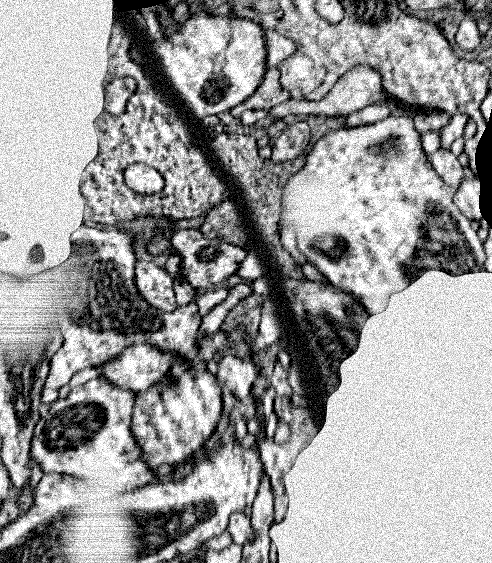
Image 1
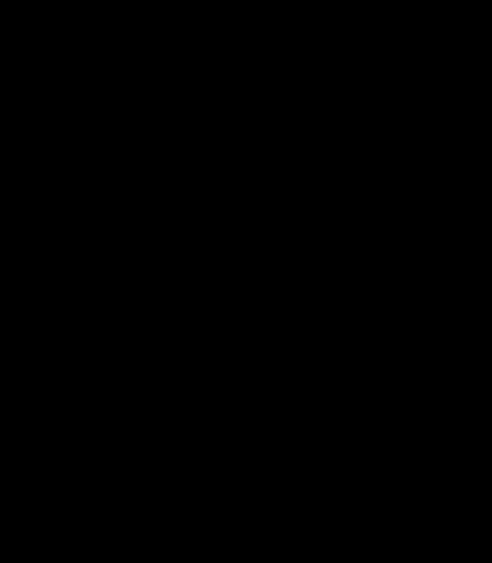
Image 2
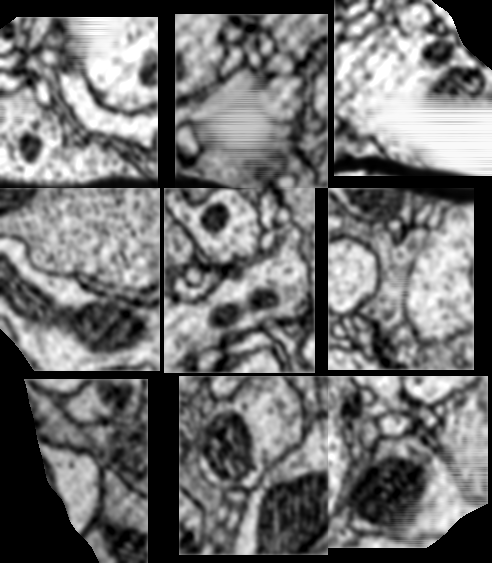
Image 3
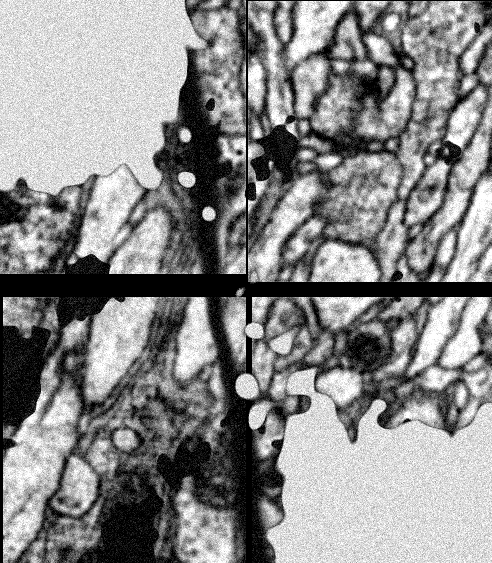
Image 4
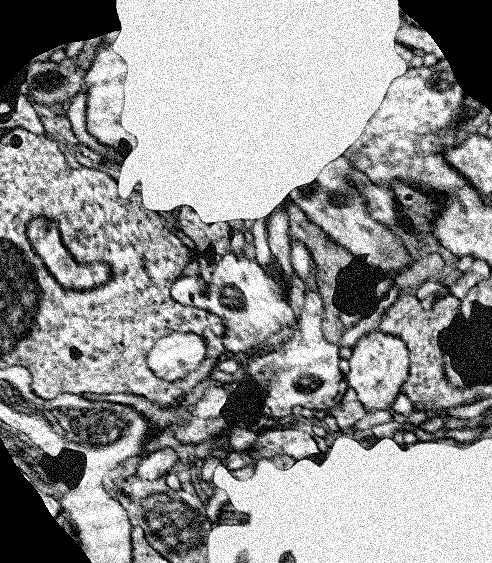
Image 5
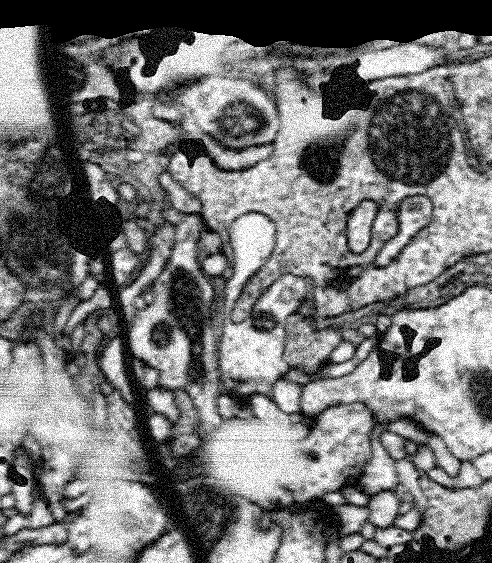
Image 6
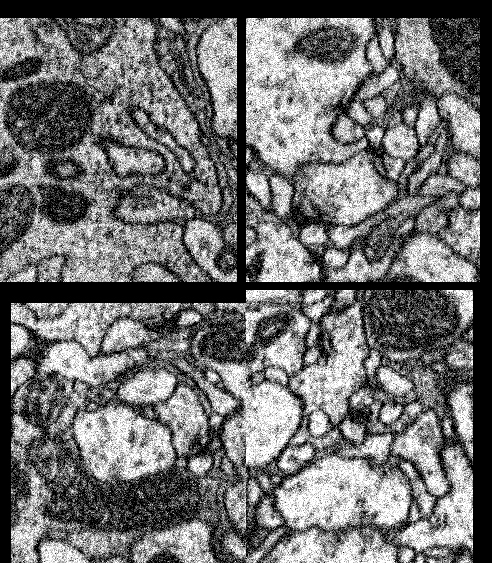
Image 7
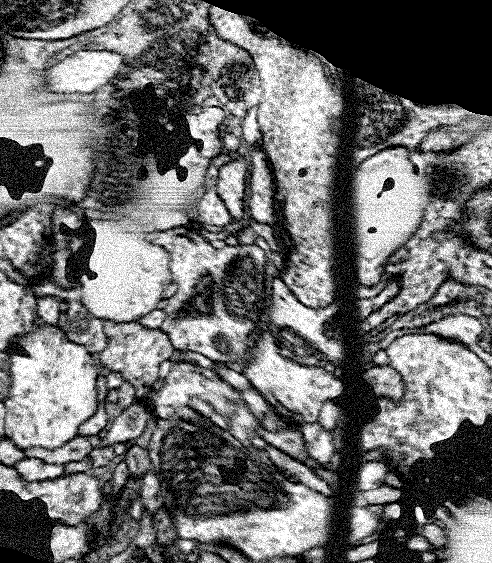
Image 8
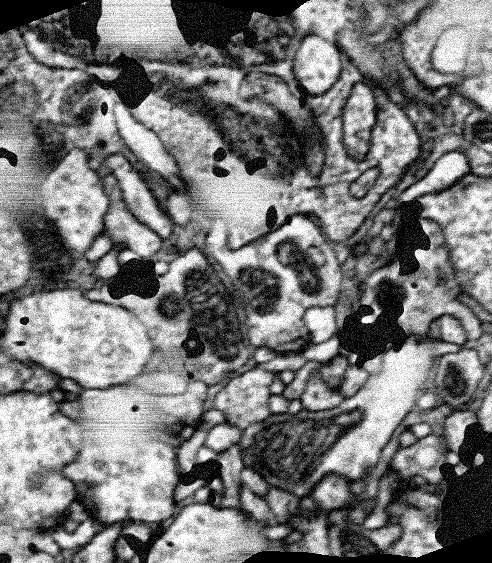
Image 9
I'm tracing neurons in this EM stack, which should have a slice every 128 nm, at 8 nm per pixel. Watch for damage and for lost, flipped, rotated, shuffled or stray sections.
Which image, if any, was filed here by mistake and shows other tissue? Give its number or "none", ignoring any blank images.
4

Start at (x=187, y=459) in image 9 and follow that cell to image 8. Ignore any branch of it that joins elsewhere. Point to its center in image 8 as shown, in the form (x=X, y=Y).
(x=137, y=461)

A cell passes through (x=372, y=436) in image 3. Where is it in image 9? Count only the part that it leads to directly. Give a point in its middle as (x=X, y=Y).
(x=119, y=475)

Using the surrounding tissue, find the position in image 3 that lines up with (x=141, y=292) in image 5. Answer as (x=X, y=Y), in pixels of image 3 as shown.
(x=141, y=193)

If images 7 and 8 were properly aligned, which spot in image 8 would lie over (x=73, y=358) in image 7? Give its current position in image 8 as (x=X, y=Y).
(x=268, y=123)

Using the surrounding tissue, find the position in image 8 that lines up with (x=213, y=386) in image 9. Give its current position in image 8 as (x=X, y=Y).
(x=173, y=353)

